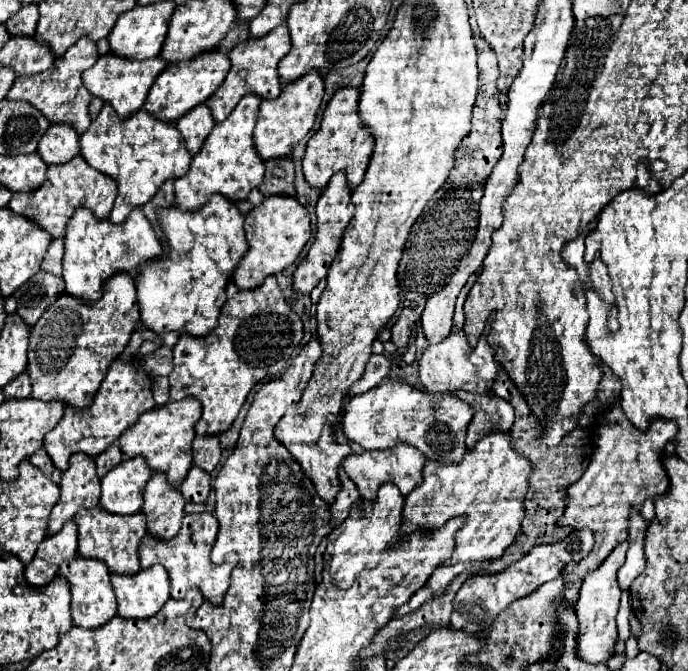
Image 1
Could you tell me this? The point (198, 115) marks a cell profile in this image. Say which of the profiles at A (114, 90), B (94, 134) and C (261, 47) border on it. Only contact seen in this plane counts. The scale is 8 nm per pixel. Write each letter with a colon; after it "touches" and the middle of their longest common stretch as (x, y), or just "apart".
A: apart
B: touches (183, 139)
C: touches (210, 111)

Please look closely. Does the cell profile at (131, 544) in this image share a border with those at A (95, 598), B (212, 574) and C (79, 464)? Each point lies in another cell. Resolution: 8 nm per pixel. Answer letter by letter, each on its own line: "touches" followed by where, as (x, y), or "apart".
A: touches (97, 558)
B: touches (138, 551)
C: touches (84, 507)

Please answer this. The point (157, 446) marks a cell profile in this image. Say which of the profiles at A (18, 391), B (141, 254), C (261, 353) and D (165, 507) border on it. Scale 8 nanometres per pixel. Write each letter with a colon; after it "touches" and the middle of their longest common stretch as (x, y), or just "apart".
A: apart
B: apart
C: touches (199, 404)
D: touches (167, 479)

